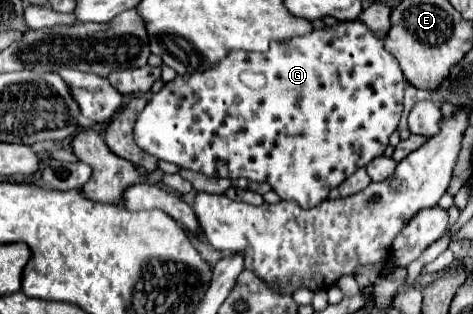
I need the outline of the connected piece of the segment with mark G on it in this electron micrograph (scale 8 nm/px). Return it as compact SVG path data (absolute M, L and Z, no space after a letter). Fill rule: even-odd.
M339 21L335 27L315 29L303 37L291 37L291 41L273 41L271 49L267 53L249 53L241 49L233 49L223 57L223 61L217 61L211 69L203 73L187 73L187 77L177 75L173 81L165 83L165 87L159 93L153 93L145 109L139 113L135 121L135 143L139 149L147 151L155 159L167 161L177 165L179 169L191 169L199 171L207 177L227 177L227 179L239 179L245 177L249 181L269 183L271 189L285 201L293 201L303 209L311 209L327 199L329 191L335 185L341 185L355 169L365 167L375 157L383 155L389 135L397 129L399 117L403 111L403 91L405 91L405 77L397 63L397 59L385 49L383 41L363 25L363 21Z

